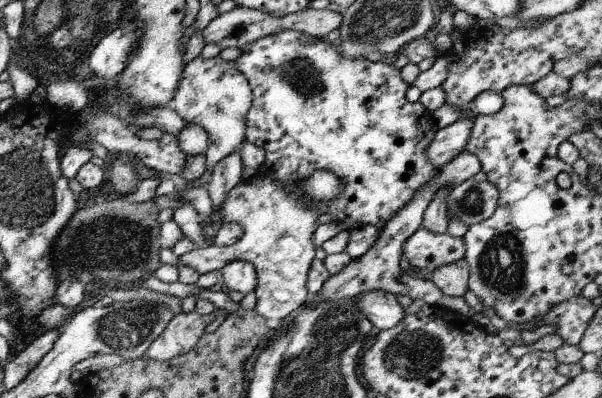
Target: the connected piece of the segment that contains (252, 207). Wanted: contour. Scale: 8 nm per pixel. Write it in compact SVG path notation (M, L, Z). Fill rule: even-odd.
M315 169L307 179L301 179L301 183L291 185L287 183L287 187L283 187L279 181L271 179L271 175L260 174L256 178L241 178L236 187L233 187L227 193L227 199L219 205L219 217L221 223L237 223L241 225L241 237L231 246L217 248L212 245L207 249L194 249L185 255L179 257L181 265L187 265L191 269L195 269L200 275L206 272L220 271L227 263L233 261L247 261L253 265L255 269L257 284L254 289L256 304L254 311L263 319L275 319L281 321L298 308L309 298L307 289L305 289L307 281L307 271L311 261L315 257L315 245L312 242L312 233L317 228L315 221L320 215L315 209L317 203L321 201L333 201L343 189L343 181L339 181L339 177L325 169Z

